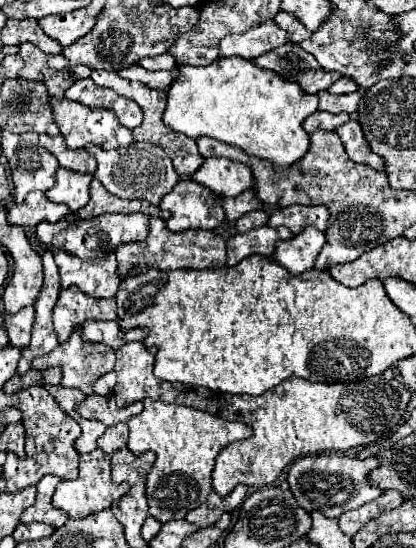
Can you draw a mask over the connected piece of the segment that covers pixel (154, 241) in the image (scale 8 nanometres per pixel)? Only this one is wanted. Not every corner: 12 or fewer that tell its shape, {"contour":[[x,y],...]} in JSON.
{"contour":[[150,218],[144,242],[116,250],[120,278],[146,270],[224,268],[212,230],[170,232]]}

